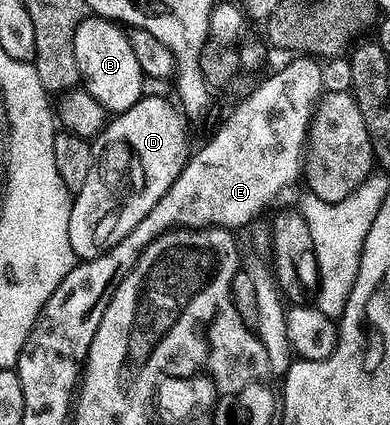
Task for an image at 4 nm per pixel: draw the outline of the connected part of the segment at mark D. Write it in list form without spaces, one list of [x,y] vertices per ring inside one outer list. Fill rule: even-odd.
[[[145,94],[138,102],[134,102],[134,106],[130,106],[130,110],[115,113],[105,123],[103,132],[91,141],[94,166],[90,166],[90,175],[82,190],[74,193],[68,227],[70,246],[80,260],[93,260],[118,246],[118,242],[122,242],[122,238],[126,238],[126,234],[130,234],[130,230],[134,230],[134,226],[138,226],[138,222],[142,222],[150,210],[154,210],[158,198],[170,190],[174,178],[178,178],[188,163],[190,147],[188,128],[184,125],[185,113],[173,104],[160,96]]]

